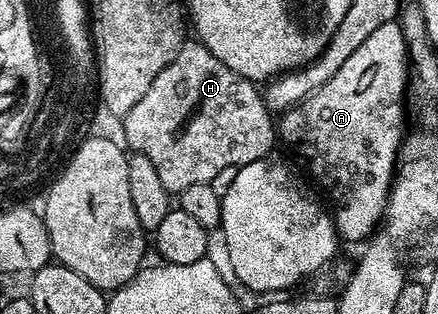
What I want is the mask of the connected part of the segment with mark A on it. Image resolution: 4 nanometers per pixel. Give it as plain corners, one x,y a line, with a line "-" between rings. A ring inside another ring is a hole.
398,21
381,24
381,28
377,28
357,46
332,80
326,81
317,92
291,110
284,111
280,115
281,120
278,119
280,141
284,141
307,162
312,176
329,194
336,233
344,241
368,239
386,213
398,152
405,137
403,118
407,116
404,102
408,85
409,55
403,30

